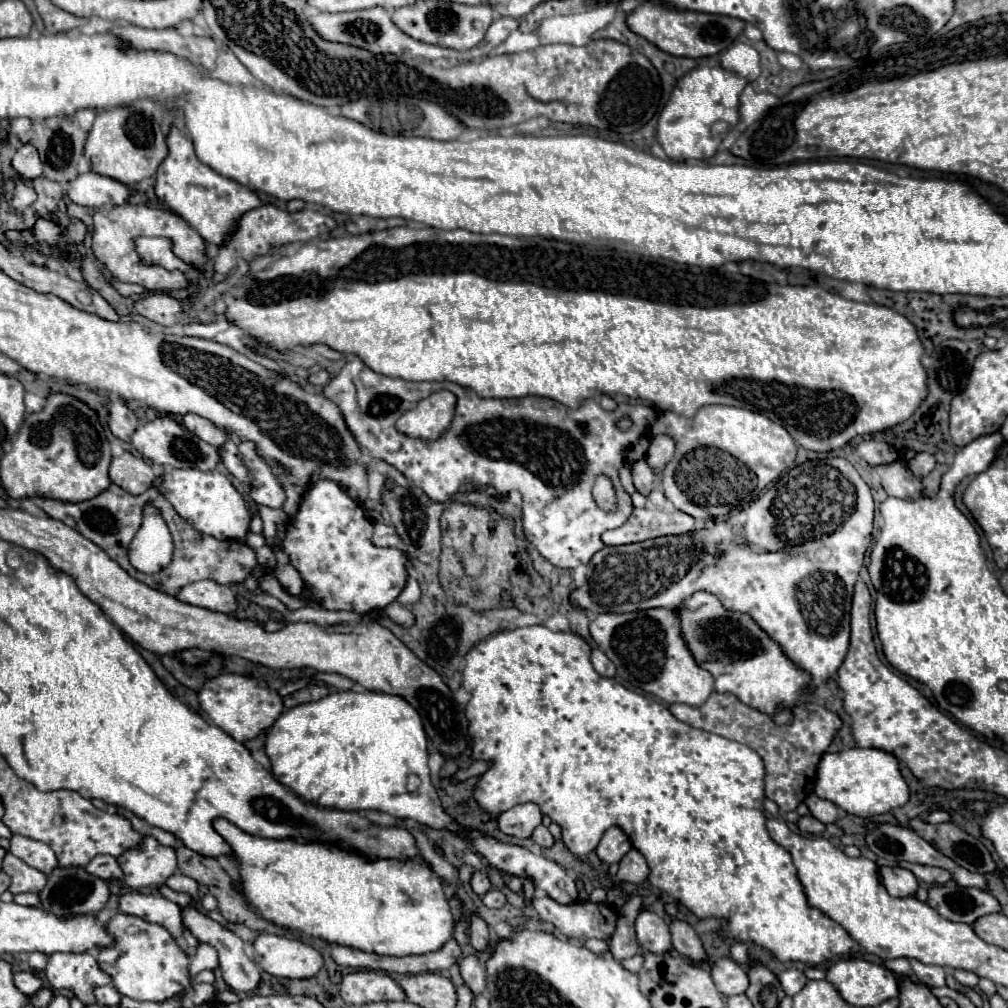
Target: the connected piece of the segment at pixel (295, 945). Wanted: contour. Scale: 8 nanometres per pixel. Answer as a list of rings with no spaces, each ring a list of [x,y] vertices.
[[[260,933],[254,939],[254,963],[274,977],[310,979],[322,969],[322,955],[302,941]]]

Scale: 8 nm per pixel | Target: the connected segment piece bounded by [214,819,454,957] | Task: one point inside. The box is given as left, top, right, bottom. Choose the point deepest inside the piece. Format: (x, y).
(397, 908)

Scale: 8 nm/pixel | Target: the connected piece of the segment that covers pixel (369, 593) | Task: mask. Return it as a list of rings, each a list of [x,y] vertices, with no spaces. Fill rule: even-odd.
[[[320,479],[316,481],[302,505],[296,517],[288,521],[286,527],[286,537],[282,541],[282,549],[290,557],[290,565],[300,573],[304,581],[304,589],[300,593],[300,599],[306,601],[316,601],[322,609],[330,611],[356,611],[356,613],[368,613],[376,609],[384,609],[388,603],[392,603],[400,591],[404,589],[406,583],[406,555],[400,549],[378,549],[370,543],[372,537],[372,523],[366,519],[366,513],[360,503],[352,501],[346,491],[336,485],[334,481]]]

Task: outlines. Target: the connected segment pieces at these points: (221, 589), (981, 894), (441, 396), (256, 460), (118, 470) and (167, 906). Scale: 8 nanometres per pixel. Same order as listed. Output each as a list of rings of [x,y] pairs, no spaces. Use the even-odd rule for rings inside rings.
[[[194,581],[192,585],[184,585],[176,599],[226,615],[234,615],[238,607],[234,589],[228,585],[216,585],[216,581]]]
[[[954,881],[932,887],[928,891],[928,905],[948,921],[960,921],[966,925],[974,925],[980,917],[1002,911],[998,899],[992,897],[988,891],[974,887],[964,889]]]
[[[442,389],[438,393],[432,393],[430,397],[422,399],[414,409],[406,411],[398,423],[398,433],[404,433],[408,437],[418,439],[438,439],[442,433],[446,433],[448,425],[454,417],[454,405],[456,395]]]
[[[240,441],[238,443],[240,455],[246,463],[248,477],[250,477],[250,497],[256,505],[264,505],[270,509],[280,509],[286,493],[278,481],[278,477],[272,473],[270,465],[256,453],[254,443]]]
[[[124,453],[122,457],[112,459],[112,465],[110,465],[112,483],[120,485],[124,491],[128,491],[132,495],[140,495],[146,489],[150,489],[154,477],[156,477],[154,469],[142,457]]]
[[[130,891],[118,899],[120,913],[142,917],[148,923],[160,923],[166,927],[174,937],[182,935],[182,913],[180,907],[156,893],[140,893]]]

